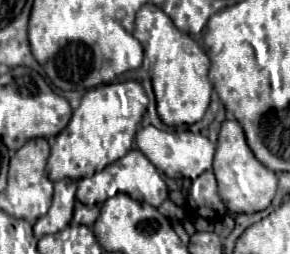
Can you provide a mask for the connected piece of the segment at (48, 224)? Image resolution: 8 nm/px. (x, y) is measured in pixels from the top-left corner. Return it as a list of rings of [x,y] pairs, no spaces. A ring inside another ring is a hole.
[[[59,180],[55,182],[55,194],[53,194],[53,206],[45,216],[41,216],[35,226],[33,234],[35,238],[41,238],[45,234],[55,234],[63,230],[73,216],[73,204],[75,204],[75,190],[77,182],[75,180]]]

